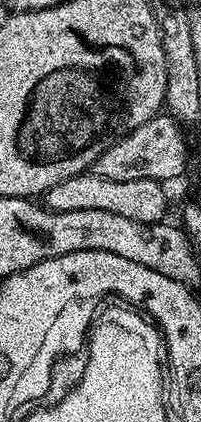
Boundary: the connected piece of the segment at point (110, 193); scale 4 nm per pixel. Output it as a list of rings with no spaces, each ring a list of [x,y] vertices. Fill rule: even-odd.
[[[87,173],[68,177],[68,181],[60,181],[60,185],[52,185],[52,189],[44,196],[45,206],[51,211],[72,213],[72,209],[104,209],[107,213],[117,213],[119,217],[129,217],[141,223],[160,223],[167,218],[166,191],[156,179],[144,181],[108,181],[104,177]]]

